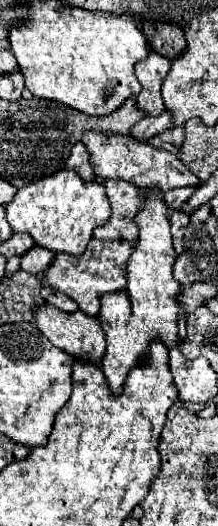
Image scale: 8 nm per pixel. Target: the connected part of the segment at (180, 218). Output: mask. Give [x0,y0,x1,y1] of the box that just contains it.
[171,210,189,254]

